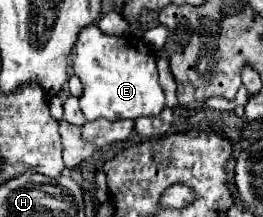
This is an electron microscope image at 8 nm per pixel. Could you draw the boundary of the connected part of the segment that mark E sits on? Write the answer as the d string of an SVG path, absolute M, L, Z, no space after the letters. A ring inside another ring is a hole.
M95 23L81 31L73 51L73 69L83 83L79 107L85 121L99 117L109 121L153 117L165 109L165 95L157 79L157 65L153 49L135 35L107 35Z

